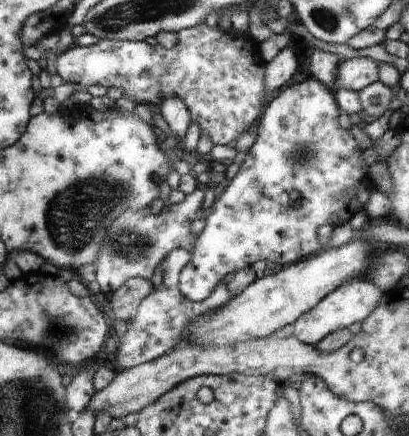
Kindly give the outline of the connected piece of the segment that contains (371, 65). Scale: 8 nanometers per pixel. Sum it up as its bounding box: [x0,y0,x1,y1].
[337,57,379,92]

